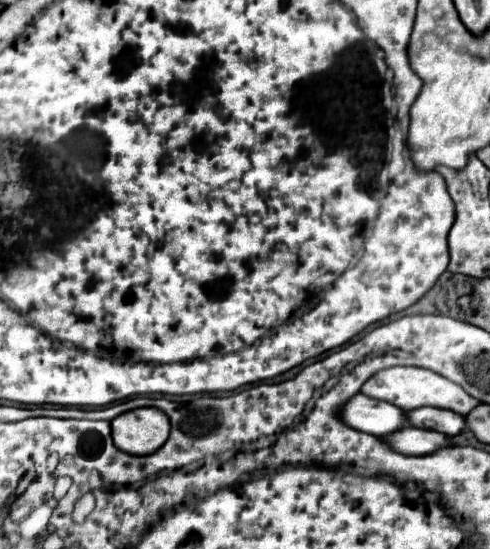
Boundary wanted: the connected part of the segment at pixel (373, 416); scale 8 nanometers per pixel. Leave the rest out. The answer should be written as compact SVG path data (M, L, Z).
M362 393L350 399L350 403L346 403L342 415L346 425L376 437L388 437L408 425L406 411L386 401L368 399Z

